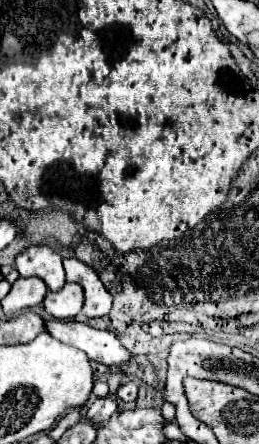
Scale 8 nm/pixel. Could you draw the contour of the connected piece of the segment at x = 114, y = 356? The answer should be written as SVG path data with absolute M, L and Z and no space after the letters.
M45 320L45 328L53 338L83 350L89 360L101 362L109 368L121 366L131 358L115 334L107 330L97 330L77 320Z

